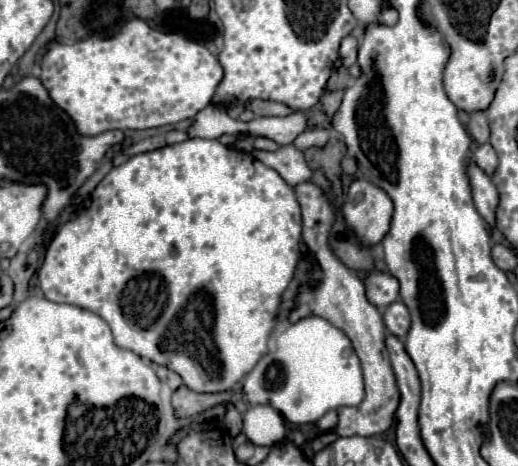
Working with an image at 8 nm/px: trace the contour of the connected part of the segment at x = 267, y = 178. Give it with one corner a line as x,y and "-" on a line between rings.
192,137
176,145
134,155
126,163
112,167
90,197
82,201
76,217
56,229
52,241
46,245
44,261
38,269
38,285
48,301
70,303
100,315
110,325
114,343
118,347
130,349
158,365
162,365
162,355
168,355
166,367
178,373
188,389
198,393
222,393
236,389
240,381
256,367
256,361
268,353
268,339
276,327
282,295
288,291
298,269
300,235
302,215
298,199
294,189
274,169
266,167
250,153
240,151
234,145
222,145
218,139

